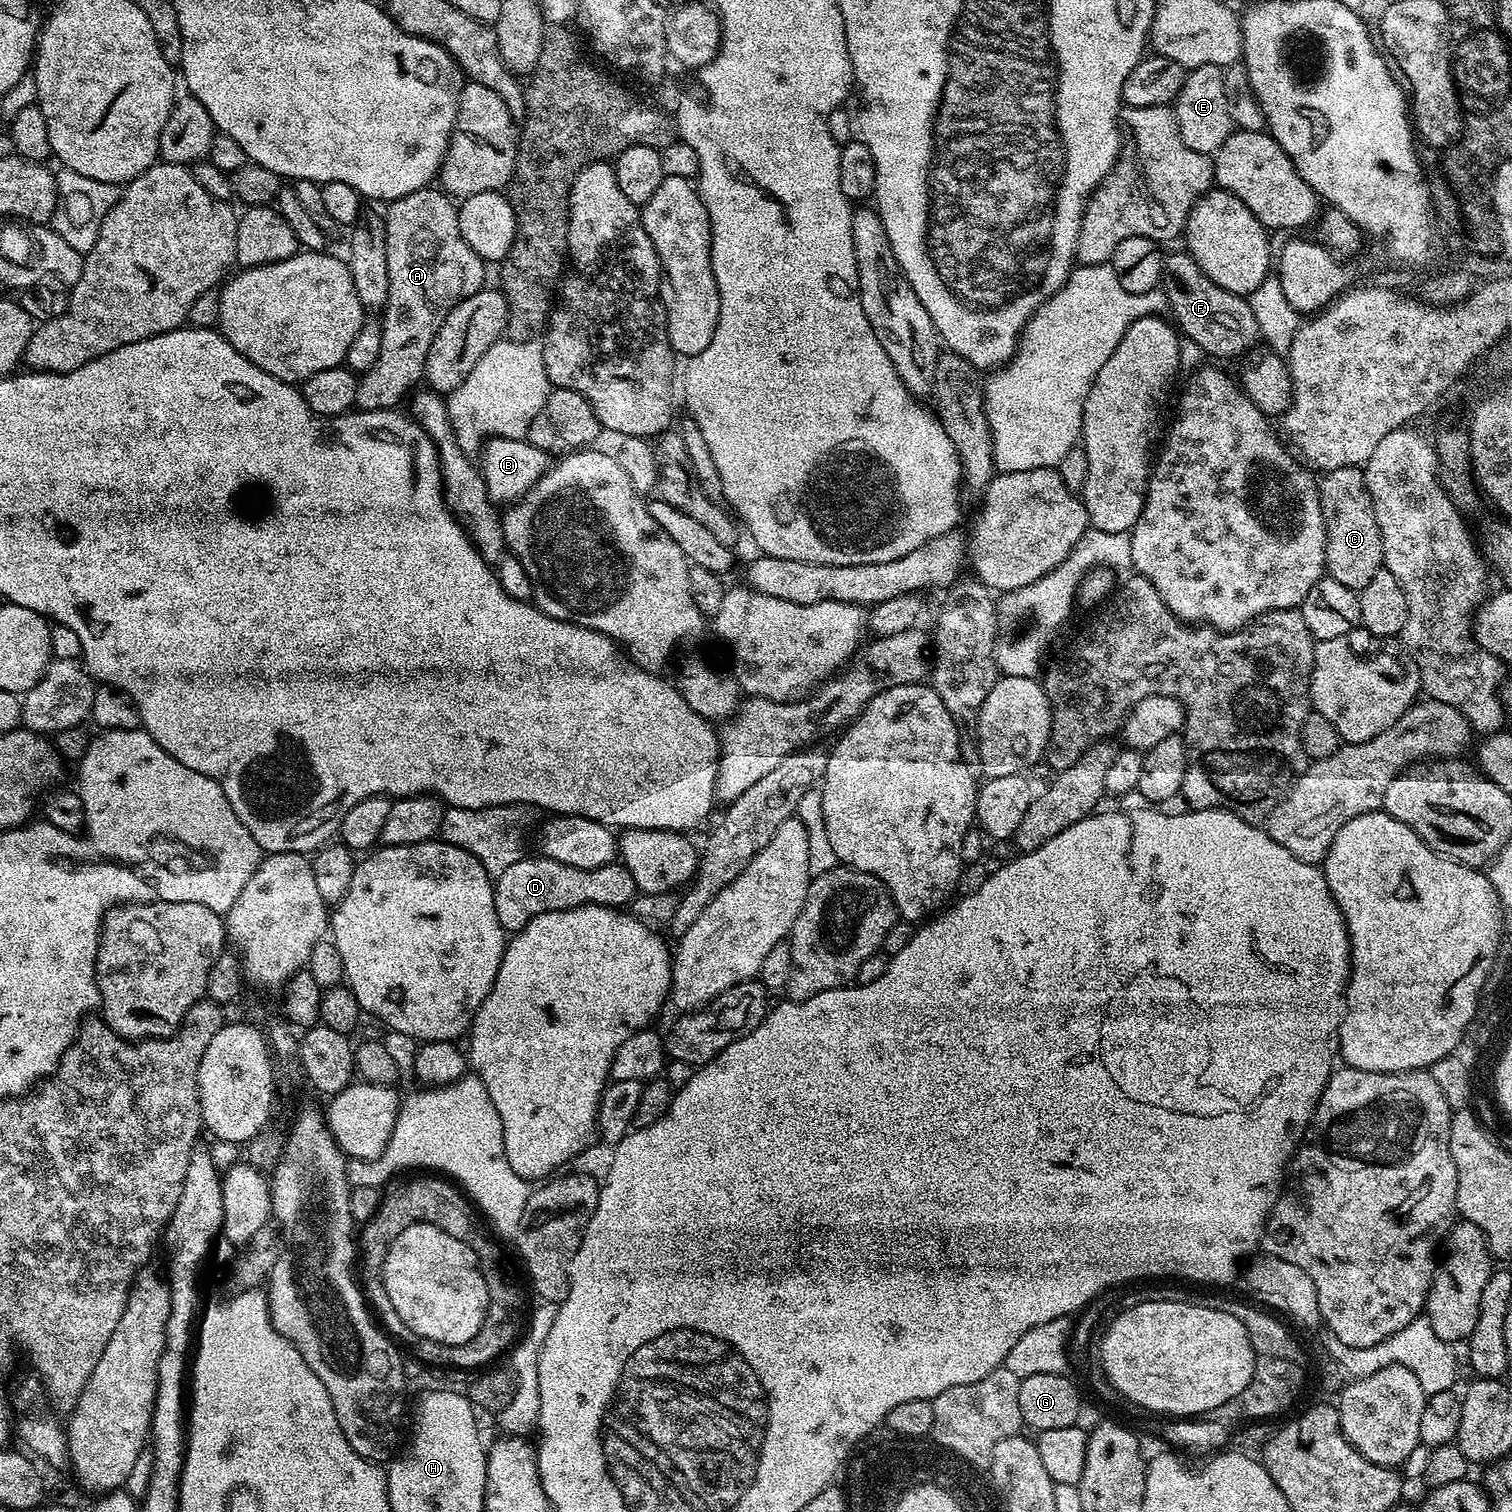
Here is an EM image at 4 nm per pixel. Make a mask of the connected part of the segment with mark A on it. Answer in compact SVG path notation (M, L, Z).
M429 186L391 201L387 208L388 213L383 213L382 219L386 234L386 270L390 274L390 290L388 303L382 312L382 350L378 354L378 362L374 362L372 369L359 377L356 385L355 407L361 412L387 408L396 410L401 407L404 395L405 400L409 395L408 390L414 384L421 383L430 342L434 342L434 334L438 334L446 314L458 306L458 302L470 298L470 294L479 292L486 284L485 261L474 254L466 238L462 238L462 230L458 226L458 208L447 192Z

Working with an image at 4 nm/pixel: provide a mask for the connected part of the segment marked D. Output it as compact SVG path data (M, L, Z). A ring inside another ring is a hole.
M525 855L495 877L492 893L494 910L505 933L515 934L528 925L538 914L564 912L583 904L604 904L607 908L631 905L638 889L630 870L623 863L613 862L594 870L582 870L578 866L566 866L566 862L554 862L548 856Z

